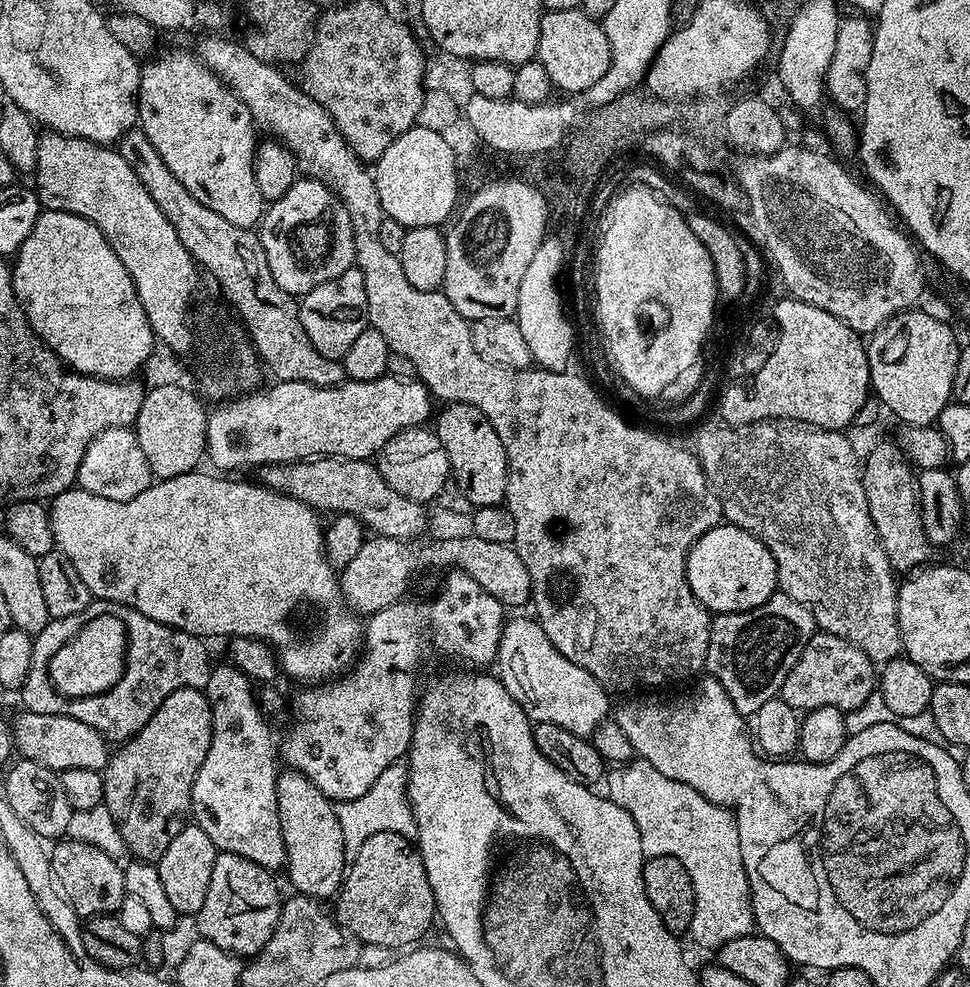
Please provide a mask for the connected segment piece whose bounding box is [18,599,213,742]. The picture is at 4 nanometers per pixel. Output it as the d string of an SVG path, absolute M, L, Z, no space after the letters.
M93 599L78 614L70 614L66 618L49 619L48 624L36 636L32 637L32 653L30 654L30 674L26 674L26 682L20 689L19 699L24 699L23 707L34 714L54 714L61 712L64 716L78 718L78 722L91 724L95 732L100 733L109 742L123 742L132 739L154 718L154 710L174 694L179 688L207 689L208 679L213 665L208 664L208 648L203 639L192 636L189 632L180 632L177 628L166 626L162 622L154 622L154 618L146 618L133 608L125 608L122 619L127 636L127 656L124 672L120 680L108 692L100 696L65 699L52 688L50 670L51 659L62 646L79 634L87 623L96 616L110 612L107 600Z

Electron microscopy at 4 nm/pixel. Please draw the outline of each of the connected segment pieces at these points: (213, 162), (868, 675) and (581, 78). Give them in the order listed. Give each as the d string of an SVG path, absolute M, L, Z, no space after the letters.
M164 52L153 55L140 69L140 94L137 98L139 131L150 138L154 150L162 154L162 162L170 166L170 174L210 210L218 210L226 222L255 229L264 218L266 202L258 190L256 177L257 125L250 110L220 79L188 52Z
M820 630L810 638L806 650L802 650L802 658L798 658L794 670L786 674L779 699L801 713L812 712L820 706L834 706L839 712L851 714L855 708L862 707L877 688L878 668L871 658L862 654L858 646Z
M579 8L545 11L540 18L538 59L546 66L553 85L564 92L577 94L594 86L611 66L610 42L599 19L590 17Z

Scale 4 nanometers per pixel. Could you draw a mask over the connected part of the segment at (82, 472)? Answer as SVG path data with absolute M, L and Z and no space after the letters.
M112 427L97 436L88 445L88 452L82 458L76 478L79 487L85 488L90 494L98 494L98 498L109 498L110 501L132 501L154 482L146 454L131 427Z

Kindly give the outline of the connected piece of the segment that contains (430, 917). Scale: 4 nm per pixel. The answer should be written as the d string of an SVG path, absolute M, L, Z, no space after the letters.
M379 832L378 834L370 834L370 838L366 838L366 842L362 842L362 846L351 857L350 863L347 865L344 874L344 883L340 885L338 895L335 897L334 903L334 919L341 928L350 936L356 937L361 945L372 948L400 948L396 950L408 950L413 946L419 945L420 940L432 928L432 923L437 923L438 917L436 914L436 903L434 902L434 894L430 890L430 882L426 878L426 866L424 860L421 858L417 845L411 839L402 834L394 834L393 832Z

